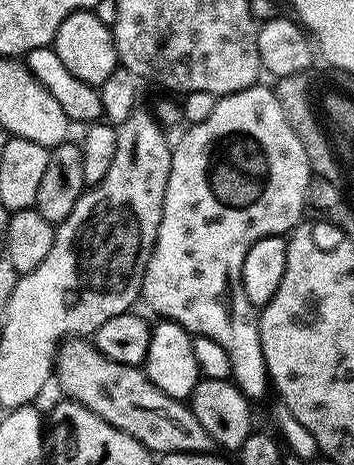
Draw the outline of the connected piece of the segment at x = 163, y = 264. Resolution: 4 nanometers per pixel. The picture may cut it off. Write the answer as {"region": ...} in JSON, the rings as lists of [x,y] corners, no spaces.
{"region":[[[255,85],[253,87],[245,87],[231,95],[221,96],[217,100],[215,108],[204,121],[189,124],[182,135],[179,143],[175,142],[172,147],[170,156],[170,172],[168,173],[168,185],[164,193],[164,205],[162,206],[162,216],[160,217],[160,229],[158,236],[154,242],[154,248],[150,254],[150,260],[146,266],[146,272],[142,278],[141,302],[147,303],[156,314],[162,315],[163,320],[171,323],[179,323],[185,331],[190,332],[191,336],[197,337],[203,335],[212,341],[216,341],[216,345],[224,345],[224,349],[228,353],[228,357],[232,361],[232,369],[230,370],[233,382],[238,384],[242,394],[251,401],[262,399],[266,395],[266,390],[271,390],[272,384],[270,374],[266,371],[266,362],[264,361],[264,353],[260,345],[260,333],[258,332],[258,315],[256,309],[248,301],[248,297],[244,293],[244,285],[242,284],[242,266],[244,265],[244,257],[248,253],[248,249],[269,235],[285,236],[294,230],[303,218],[302,213],[307,210],[306,191],[312,178],[312,172],[308,165],[308,153],[304,153],[304,145],[300,145],[300,137],[298,136],[299,128],[288,125],[288,117],[284,117],[284,109],[280,109],[280,101],[276,97],[274,87],[262,87],[263,85]]]}

